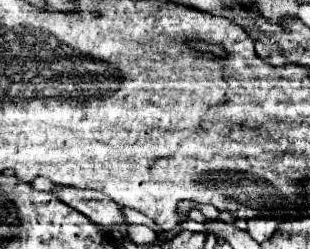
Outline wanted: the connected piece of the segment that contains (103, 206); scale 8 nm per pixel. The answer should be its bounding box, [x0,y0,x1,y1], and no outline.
[54,187,126,225]

